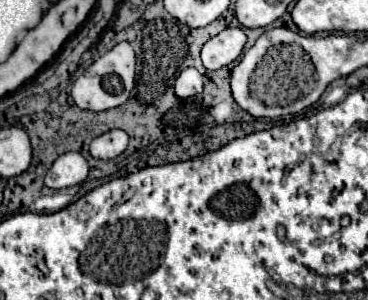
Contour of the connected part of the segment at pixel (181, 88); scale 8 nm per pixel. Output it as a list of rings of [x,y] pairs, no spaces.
[[[186,68],[174,84],[176,96],[178,98],[194,98],[198,94],[202,94],[202,74],[196,68]]]

